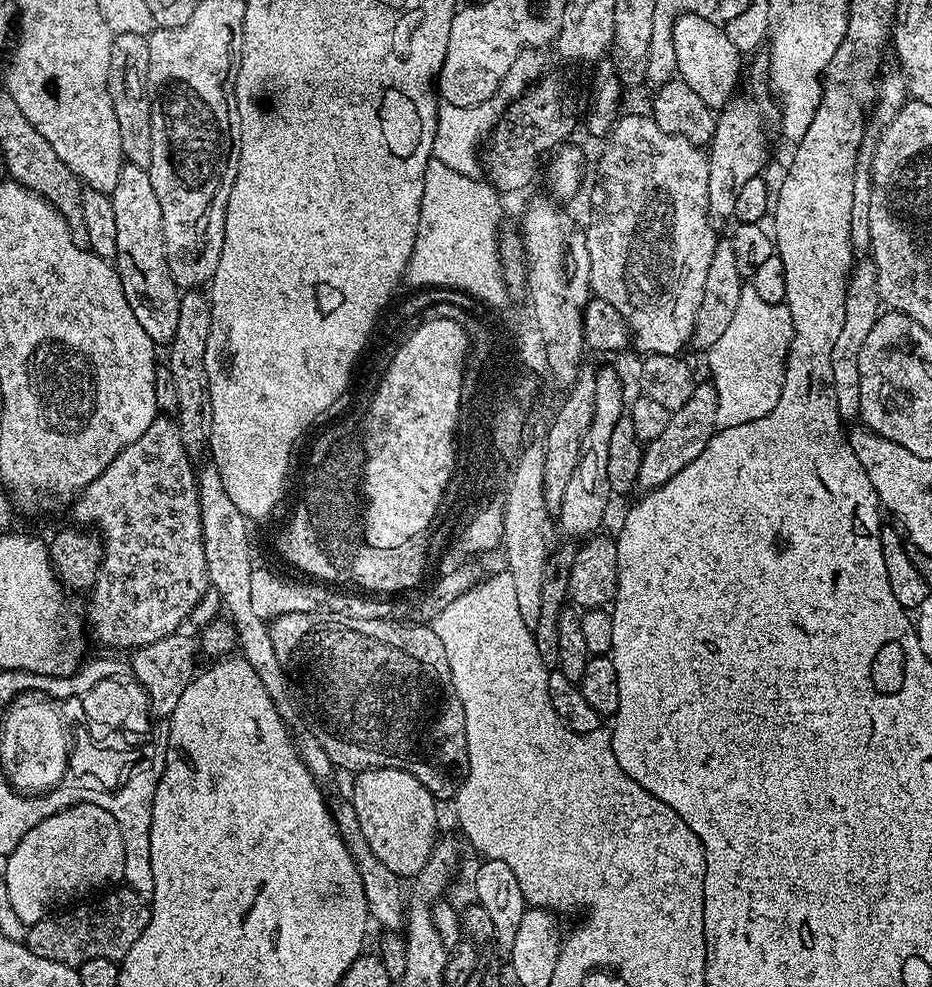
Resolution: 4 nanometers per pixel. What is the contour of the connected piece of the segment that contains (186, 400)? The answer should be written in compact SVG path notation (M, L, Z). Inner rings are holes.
M188 290L181 295L178 306L178 327L174 338L167 345L167 368L174 376L178 389L178 408L174 419L180 426L182 446L186 446L189 456L199 457L200 451L209 447L214 426L214 406L211 405L210 378L206 374L206 338L210 338L212 321L212 301L203 291Z

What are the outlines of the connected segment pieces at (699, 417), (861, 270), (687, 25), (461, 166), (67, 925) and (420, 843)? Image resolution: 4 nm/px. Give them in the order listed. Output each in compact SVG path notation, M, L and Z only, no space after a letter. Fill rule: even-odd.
M711 382L697 383L692 389L690 399L678 410L672 413L670 422L665 432L658 438L647 441L643 445L644 453L642 462L638 466L638 478L636 488L640 490L651 490L670 482L678 470L690 466L702 450L706 450L706 442L718 431L716 419L718 418L718 390Z
M864 258L853 267L852 274L848 278L846 319L842 325L842 334L838 334L837 340L834 341L834 350L830 350L830 367L832 373L834 373L834 382L832 383L834 386L834 398L838 402L838 414L841 421L852 422L860 415L858 354L862 354L862 346L866 342L866 334L870 334L870 330L874 330L874 322L880 315L882 315L882 301L878 294L876 268L872 264L871 259Z
M698 14L679 16L674 22L672 37L674 38L674 58L679 79L684 80L686 86L690 86L690 90L694 90L694 94L698 94L698 98L702 98L702 102L706 102L708 108L713 110L723 108L732 99L741 83L740 60L742 60L742 53L734 46L734 42L730 42L723 27L715 19L707 16Z
M502 86L493 96L486 98L486 102L478 102L478 106L450 106L450 102L440 100L436 106L433 157L446 162L450 170L458 170L458 174L479 177L482 172L482 145L513 99L513 93L508 93L507 87Z
M127 886L113 887L96 899L77 903L67 910L57 910L34 922L29 927L26 941L30 951L38 954L38 958L50 958L50 962L69 966L79 966L90 958L110 958L117 962L123 960L130 946L138 942L142 930L146 930L149 901L143 900Z
M369 768L355 777L350 799L357 811L358 820L366 841L378 856L401 878L415 878L426 866L428 855L437 839L436 807L437 801L408 772L400 768Z

